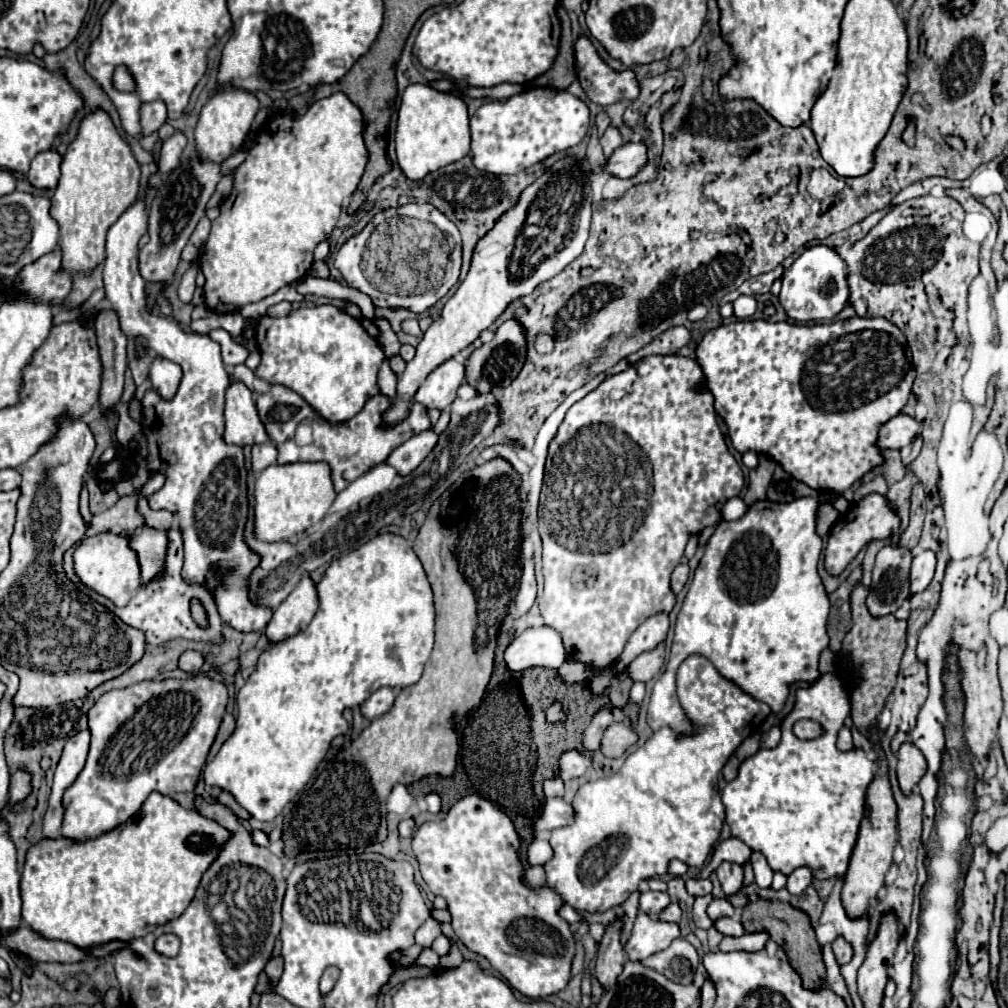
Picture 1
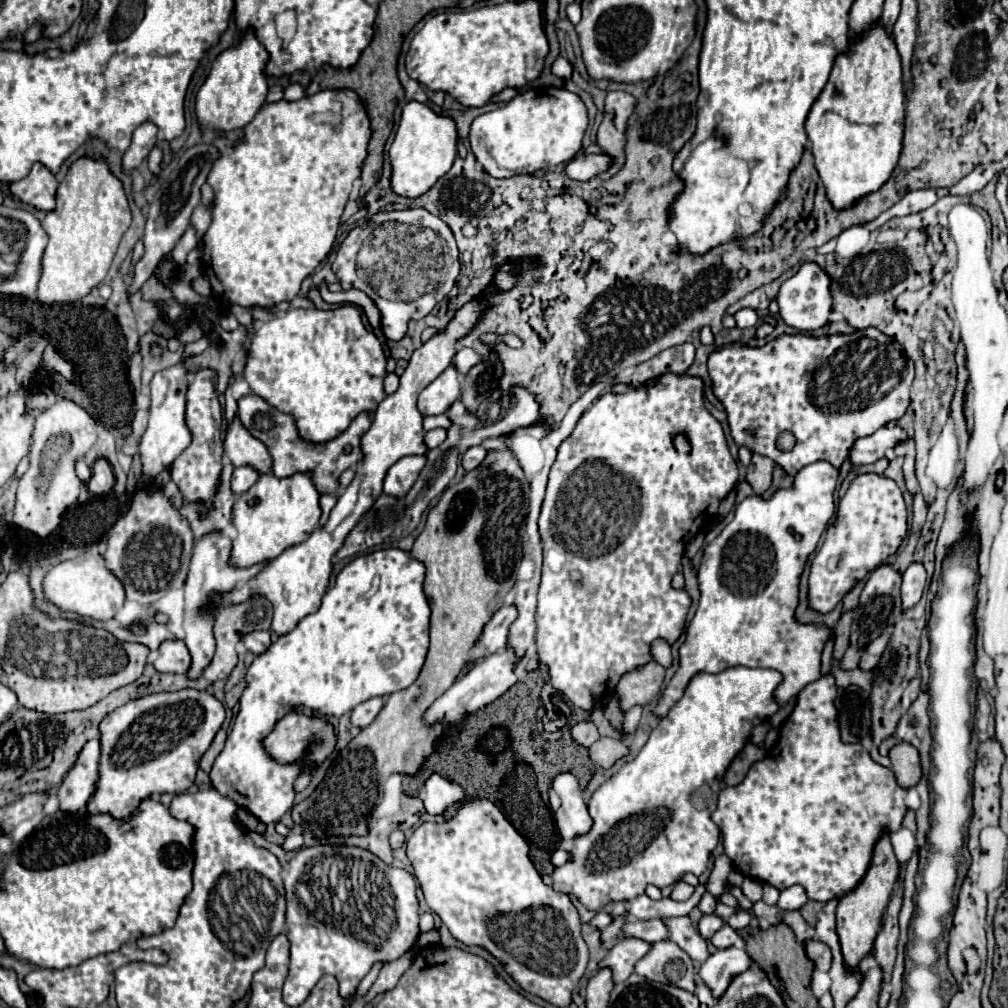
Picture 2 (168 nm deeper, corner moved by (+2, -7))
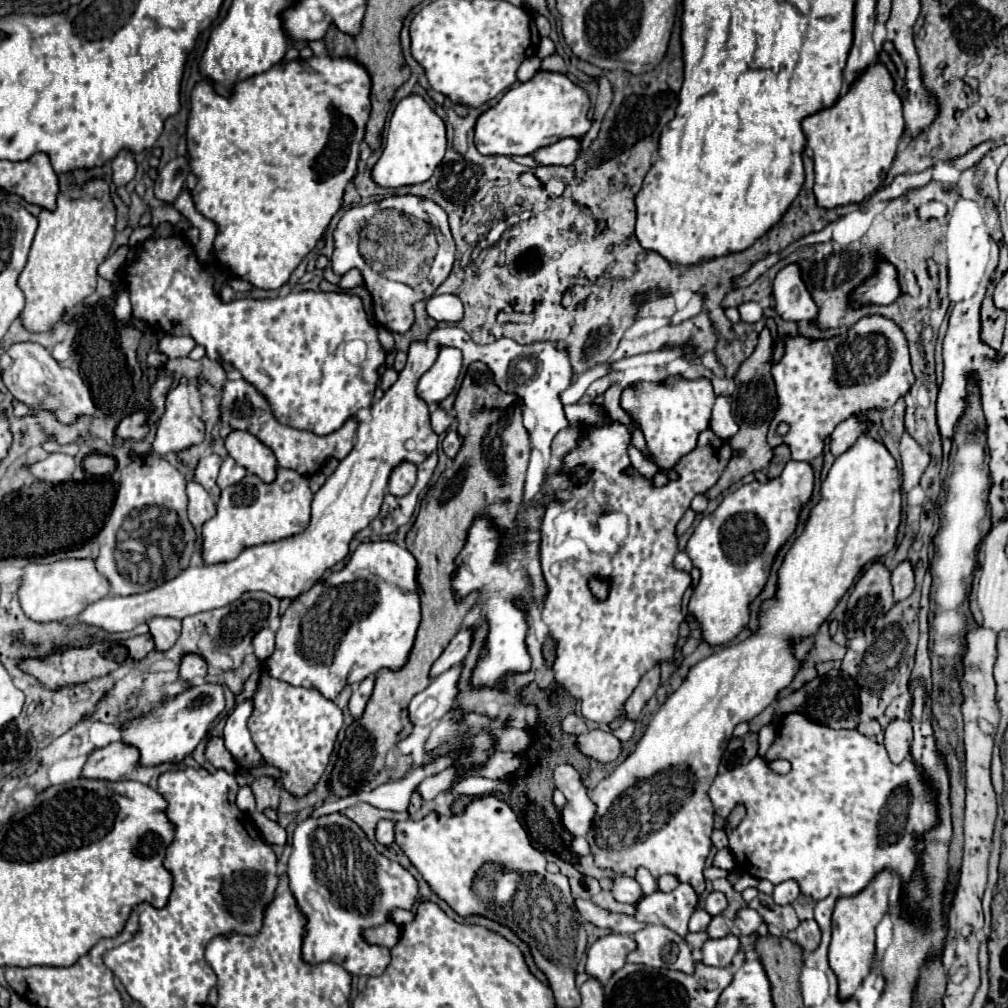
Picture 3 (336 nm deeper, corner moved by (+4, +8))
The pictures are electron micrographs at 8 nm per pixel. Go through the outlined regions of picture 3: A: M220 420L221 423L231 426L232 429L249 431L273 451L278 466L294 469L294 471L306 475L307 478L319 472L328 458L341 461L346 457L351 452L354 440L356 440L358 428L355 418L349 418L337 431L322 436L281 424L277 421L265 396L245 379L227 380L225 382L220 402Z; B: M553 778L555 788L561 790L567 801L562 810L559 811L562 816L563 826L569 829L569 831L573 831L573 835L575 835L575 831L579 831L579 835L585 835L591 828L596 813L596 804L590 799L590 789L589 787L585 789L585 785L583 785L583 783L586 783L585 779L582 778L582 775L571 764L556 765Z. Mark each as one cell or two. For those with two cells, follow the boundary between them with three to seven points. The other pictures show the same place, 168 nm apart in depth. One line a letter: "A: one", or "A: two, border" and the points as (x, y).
A: one
B: one

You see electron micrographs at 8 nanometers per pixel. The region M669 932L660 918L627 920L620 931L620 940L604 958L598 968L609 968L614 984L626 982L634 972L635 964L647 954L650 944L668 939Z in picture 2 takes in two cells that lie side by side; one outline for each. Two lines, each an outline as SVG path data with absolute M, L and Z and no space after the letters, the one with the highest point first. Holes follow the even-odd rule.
M660 918L651 920L627 920L621 927L621 938L638 938L649 945L668 939L669 932Z
M620 938L604 958L598 962L598 968L609 968L614 984L626 982L634 972L635 964L647 954L651 945L638 938Z

